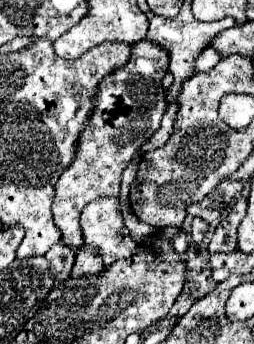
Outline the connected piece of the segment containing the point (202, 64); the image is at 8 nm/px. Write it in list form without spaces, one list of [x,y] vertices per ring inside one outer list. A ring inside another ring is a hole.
[[[210,47],[204,49],[204,53],[200,57],[196,57],[196,67],[194,67],[194,73],[202,73],[202,71],[208,71],[212,69],[212,65],[216,65],[220,61],[220,57],[216,55],[216,51],[212,51]]]

